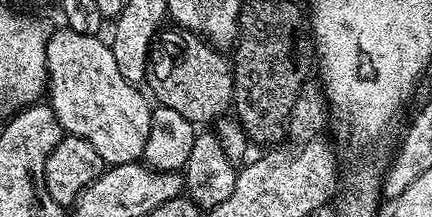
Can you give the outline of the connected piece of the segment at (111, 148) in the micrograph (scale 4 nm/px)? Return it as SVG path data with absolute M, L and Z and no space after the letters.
M67 27L53 32L48 39L48 88L46 90L47 104L52 106L58 123L64 128L65 134L81 137L98 151L100 160L105 166L111 167L140 161L144 156L146 139L152 126L153 106L148 105L149 98L143 92L139 93L137 86L122 77L118 66L114 63L112 46L107 40L100 41L99 36L78 35L78 31Z

